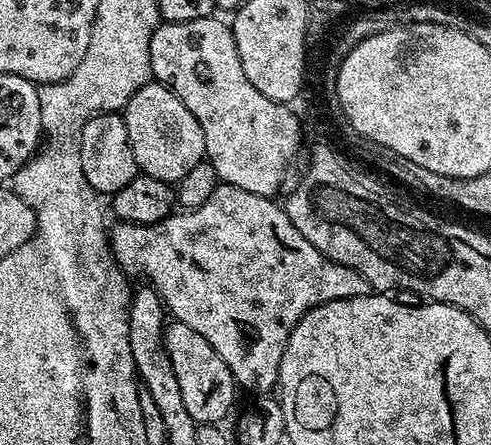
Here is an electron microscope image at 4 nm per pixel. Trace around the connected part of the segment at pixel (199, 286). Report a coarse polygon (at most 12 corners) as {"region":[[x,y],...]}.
{"region":[[219,184],[110,250],[241,389],[368,280],[274,198]]}

